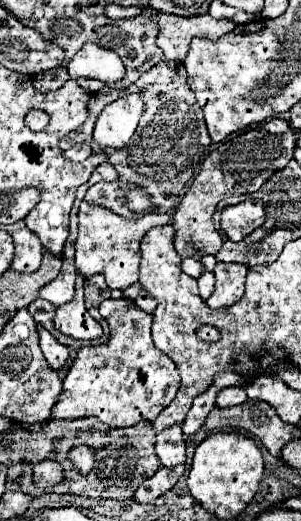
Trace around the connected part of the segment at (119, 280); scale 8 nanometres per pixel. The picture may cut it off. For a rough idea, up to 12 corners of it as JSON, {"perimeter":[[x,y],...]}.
{"perimeter":[[82,201],[76,267],[110,289],[138,281],[140,241],[170,215],[126,219]]}

